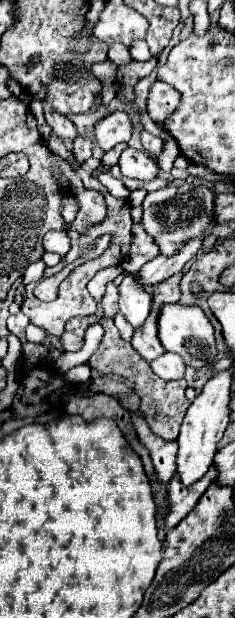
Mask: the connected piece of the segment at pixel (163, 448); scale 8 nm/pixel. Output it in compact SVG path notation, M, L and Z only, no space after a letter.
M129 412L129 414L131 414L131 422L135 426L135 432L139 436L139 442L151 452L151 460L153 460L153 468L157 470L157 478L161 480L161 484L169 484L169 480L173 478L175 468L177 468L177 464L173 460L173 456L177 452L177 442L161 440L159 436L155 436L149 430L149 426L141 414L137 414L137 412Z

